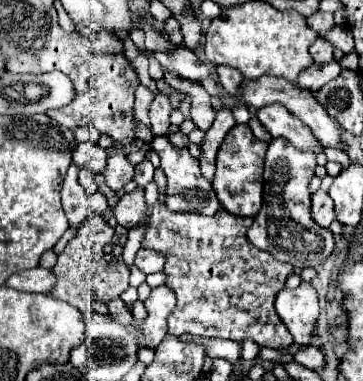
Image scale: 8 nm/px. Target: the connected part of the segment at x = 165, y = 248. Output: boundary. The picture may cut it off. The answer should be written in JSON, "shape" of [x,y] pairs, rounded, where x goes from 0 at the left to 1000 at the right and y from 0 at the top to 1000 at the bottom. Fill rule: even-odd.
{"shape":[[[438,549],[438,559],[416,570],[416,580],[405,585],[405,606],[388,633],[388,648],[433,659],[460,680],[449,706],[449,717],[460,722],[455,748],[488,780],[488,801],[477,822],[460,832],[471,879],[493,885],[504,874],[532,874],[554,885],[598,885],[598,890],[636,890],[636,895],[691,890],[708,906],[747,911],[747,916],[791,916],[807,906],[802,874],[774,848],[752,806],[758,780],[780,759],[785,732],[807,717],[807,701],[791,690],[758,685],[747,664],[702,654],[680,633],[680,601],[691,596],[691,580],[697,580],[691,570],[658,570],[642,596],[642,585],[631,591],[625,580],[609,575],[609,559],[587,570],[537,564],[532,575],[526,559],[471,559],[471,554]]]}

